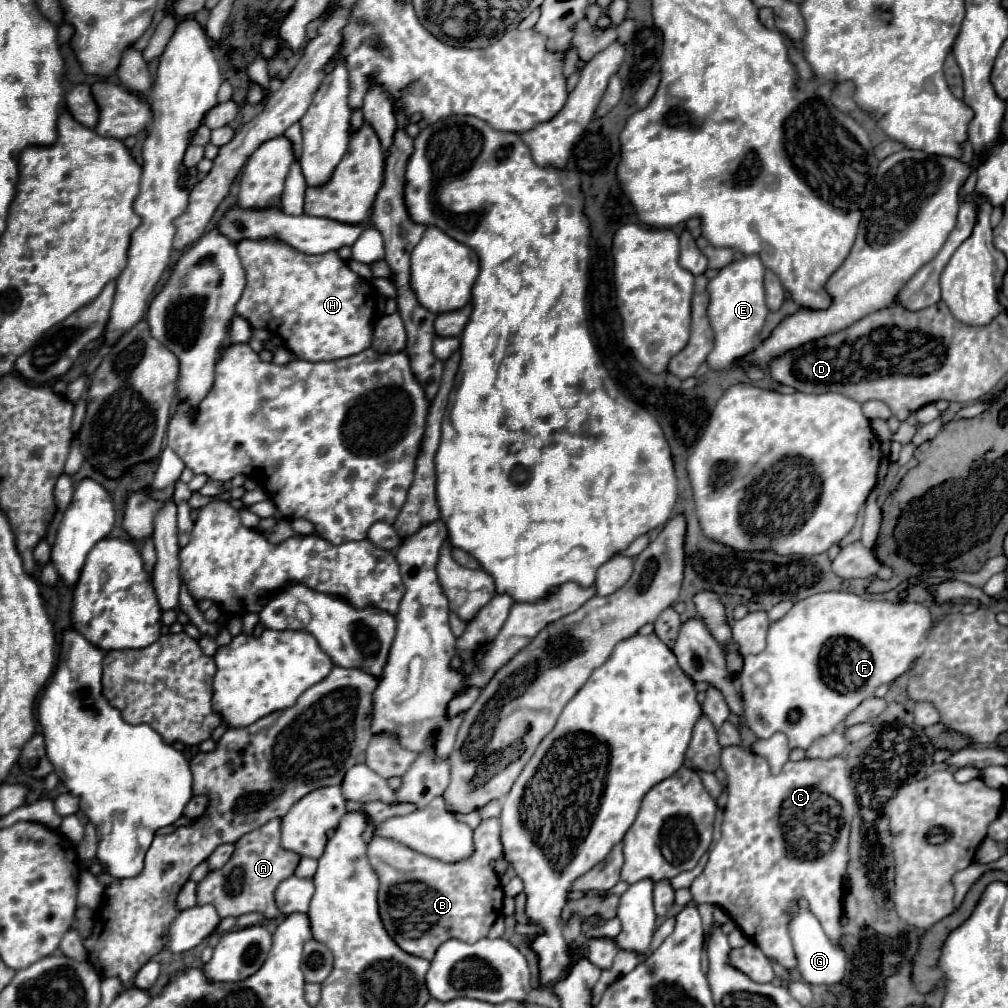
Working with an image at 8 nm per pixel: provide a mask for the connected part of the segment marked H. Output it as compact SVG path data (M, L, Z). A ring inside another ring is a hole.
M273 237L241 239L237 241L237 251L247 273L247 285L237 303L237 315L247 319L253 329L265 329L283 339L285 347L303 361L335 361L371 347L377 293L365 279L349 269L347 261L343 261L337 251L307 255Z

